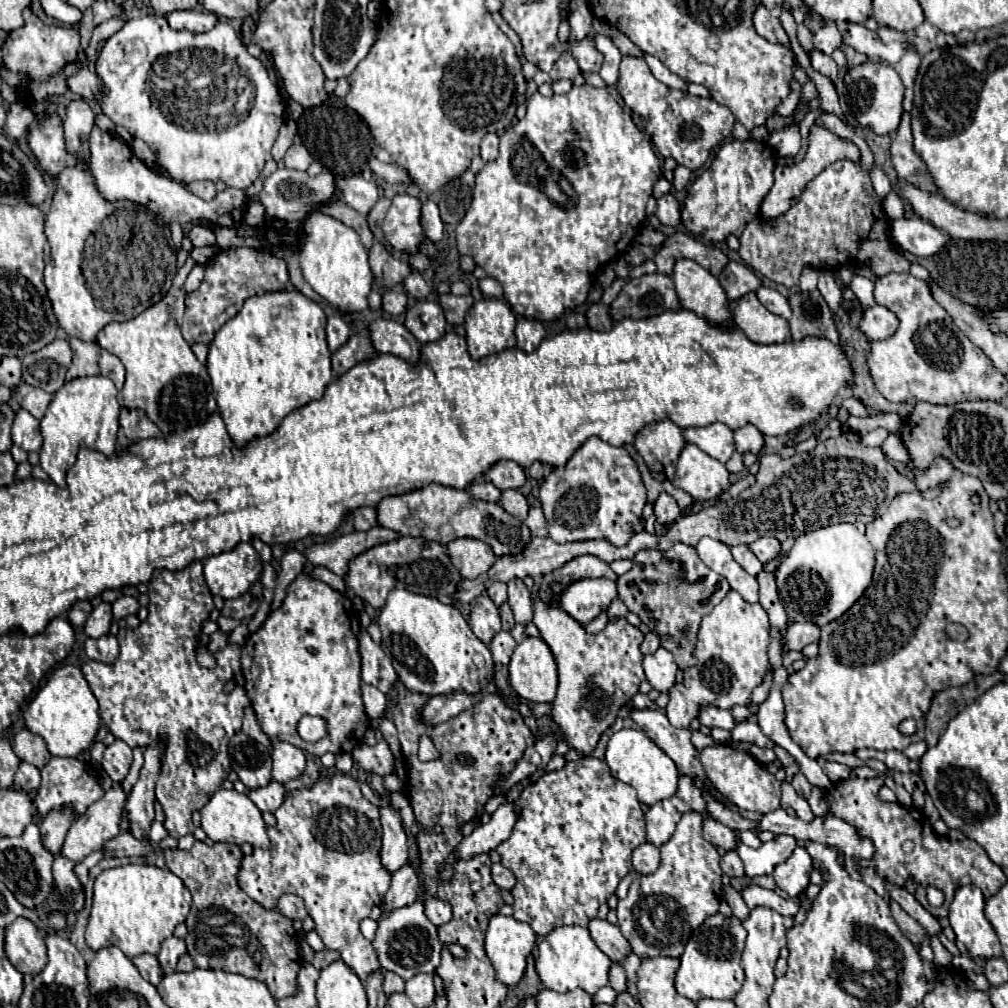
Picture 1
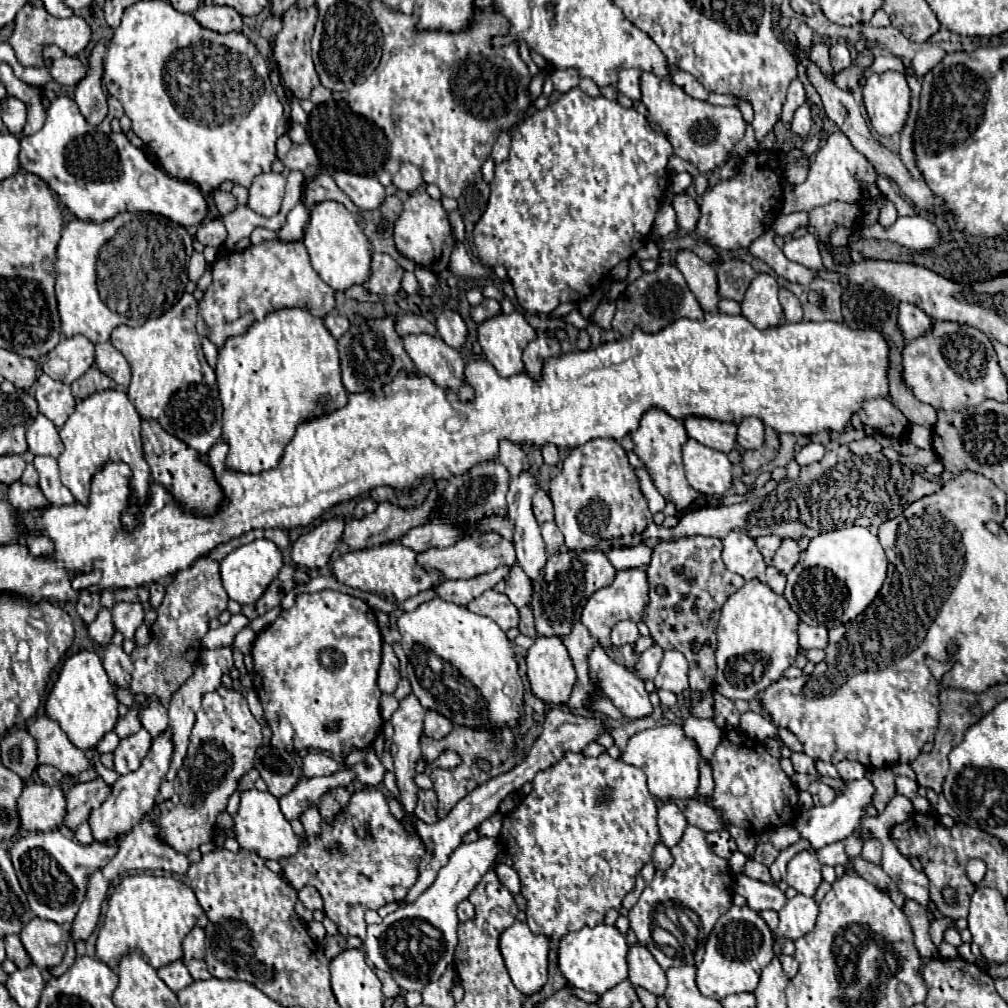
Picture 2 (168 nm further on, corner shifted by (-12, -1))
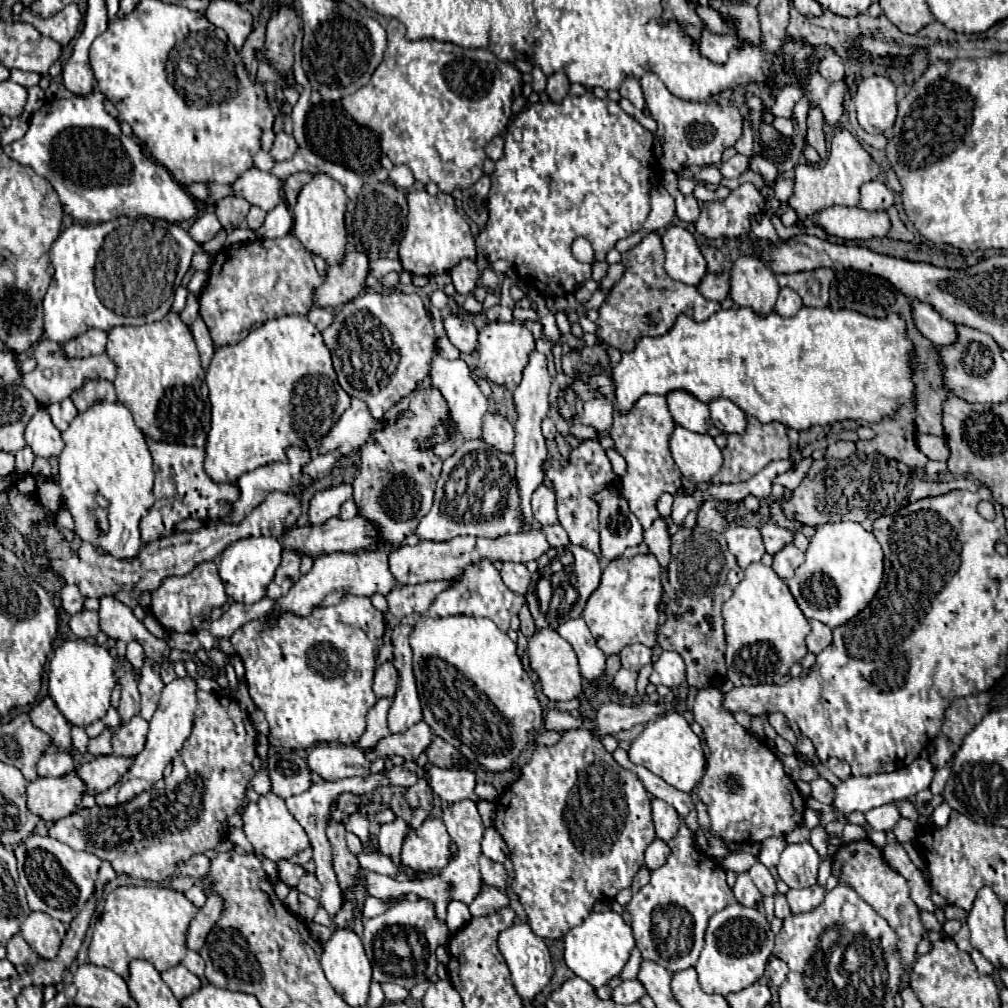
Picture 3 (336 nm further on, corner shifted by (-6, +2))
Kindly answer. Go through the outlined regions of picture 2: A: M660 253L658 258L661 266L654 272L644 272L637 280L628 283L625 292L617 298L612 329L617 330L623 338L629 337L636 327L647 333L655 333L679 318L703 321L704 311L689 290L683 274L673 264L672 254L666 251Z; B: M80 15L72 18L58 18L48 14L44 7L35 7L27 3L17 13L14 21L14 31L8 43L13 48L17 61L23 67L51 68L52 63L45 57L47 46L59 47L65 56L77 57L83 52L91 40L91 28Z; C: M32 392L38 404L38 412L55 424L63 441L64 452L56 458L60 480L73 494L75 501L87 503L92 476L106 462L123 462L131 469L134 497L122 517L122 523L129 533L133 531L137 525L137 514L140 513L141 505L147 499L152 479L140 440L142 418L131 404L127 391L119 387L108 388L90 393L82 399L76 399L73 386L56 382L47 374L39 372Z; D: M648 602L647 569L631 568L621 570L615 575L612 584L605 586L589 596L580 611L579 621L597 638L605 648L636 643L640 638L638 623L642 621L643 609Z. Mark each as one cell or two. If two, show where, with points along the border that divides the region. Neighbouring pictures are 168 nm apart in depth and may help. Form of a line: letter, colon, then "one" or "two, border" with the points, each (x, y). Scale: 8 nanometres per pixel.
A: one
B: one
C: two, border (76, 399), (70, 414), (57, 428)
D: two, border (637, 623), (630, 619), (619, 621), (609, 632), (612, 644)

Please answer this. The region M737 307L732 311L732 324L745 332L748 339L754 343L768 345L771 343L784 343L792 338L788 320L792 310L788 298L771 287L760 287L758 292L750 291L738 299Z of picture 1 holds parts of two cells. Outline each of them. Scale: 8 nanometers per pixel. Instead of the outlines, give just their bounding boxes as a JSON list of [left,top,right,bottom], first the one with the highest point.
[[757,286,792,320],[732,291,792,343]]

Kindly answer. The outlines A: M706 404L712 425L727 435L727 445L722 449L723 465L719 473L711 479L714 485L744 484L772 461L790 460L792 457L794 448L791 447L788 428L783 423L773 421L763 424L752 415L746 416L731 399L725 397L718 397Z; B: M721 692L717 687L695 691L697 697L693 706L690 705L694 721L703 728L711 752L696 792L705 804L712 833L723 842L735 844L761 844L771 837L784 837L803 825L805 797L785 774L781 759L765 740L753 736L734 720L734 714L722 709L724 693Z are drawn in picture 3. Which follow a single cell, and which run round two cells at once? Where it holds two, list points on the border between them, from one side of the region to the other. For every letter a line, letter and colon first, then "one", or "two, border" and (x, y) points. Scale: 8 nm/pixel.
A: two, border (746, 416), (744, 430), (727, 435)
B: one

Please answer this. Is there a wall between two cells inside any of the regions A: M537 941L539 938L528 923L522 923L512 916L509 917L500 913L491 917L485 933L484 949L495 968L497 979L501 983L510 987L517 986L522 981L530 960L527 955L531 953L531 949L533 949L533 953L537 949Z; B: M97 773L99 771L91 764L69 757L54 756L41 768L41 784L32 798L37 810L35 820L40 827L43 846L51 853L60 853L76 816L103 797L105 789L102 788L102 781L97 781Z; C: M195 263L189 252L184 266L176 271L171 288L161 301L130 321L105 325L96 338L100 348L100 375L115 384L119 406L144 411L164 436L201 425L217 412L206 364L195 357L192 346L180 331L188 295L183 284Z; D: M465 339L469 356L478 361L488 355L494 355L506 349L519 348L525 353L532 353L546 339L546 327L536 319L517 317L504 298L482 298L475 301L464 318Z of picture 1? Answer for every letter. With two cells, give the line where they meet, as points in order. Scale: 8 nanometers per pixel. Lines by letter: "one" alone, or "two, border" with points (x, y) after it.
A: one
B: two, border (75, 816), (72, 810), (66, 806), (53, 808), (40, 821), (40, 824)
C: two, border (100, 348), (105, 348), (114, 354), (124, 366), (125, 378), (120, 390)
D: two, border (517, 317), (514, 328), (516, 347)

